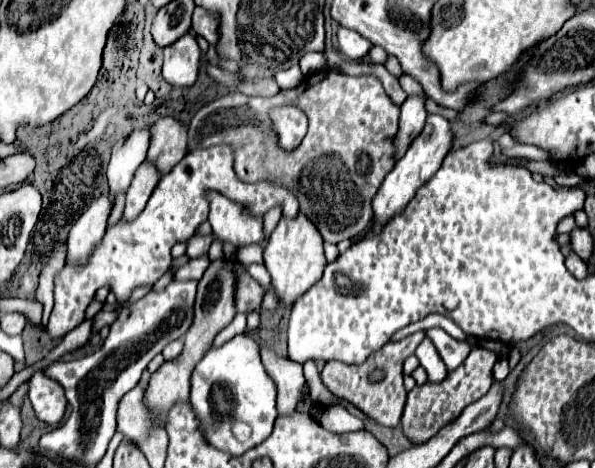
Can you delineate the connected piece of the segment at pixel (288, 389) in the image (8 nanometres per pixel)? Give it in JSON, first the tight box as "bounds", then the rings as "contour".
{"bounds":[261,349,305,413],"contour":[[[261,349],[261,361],[265,365],[267,375],[275,381],[277,385],[277,407],[279,413],[295,413],[297,405],[303,399],[303,389],[305,389],[305,375],[303,375],[303,365],[295,363],[291,359],[277,357],[269,349]]]}

